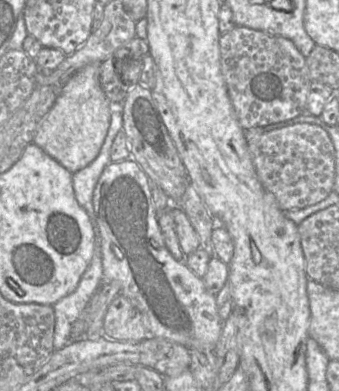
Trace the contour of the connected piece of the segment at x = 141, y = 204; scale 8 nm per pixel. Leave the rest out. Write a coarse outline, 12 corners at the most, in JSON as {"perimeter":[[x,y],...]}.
{"perimeter":[[131,158],[93,191],[103,281],[151,337],[213,350],[223,321],[167,249]]}

